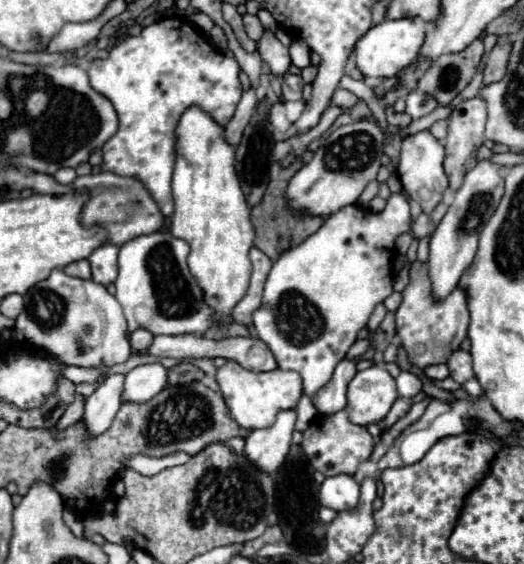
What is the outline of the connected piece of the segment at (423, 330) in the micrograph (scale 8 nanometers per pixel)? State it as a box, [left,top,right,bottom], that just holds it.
[397,261,469,367]

